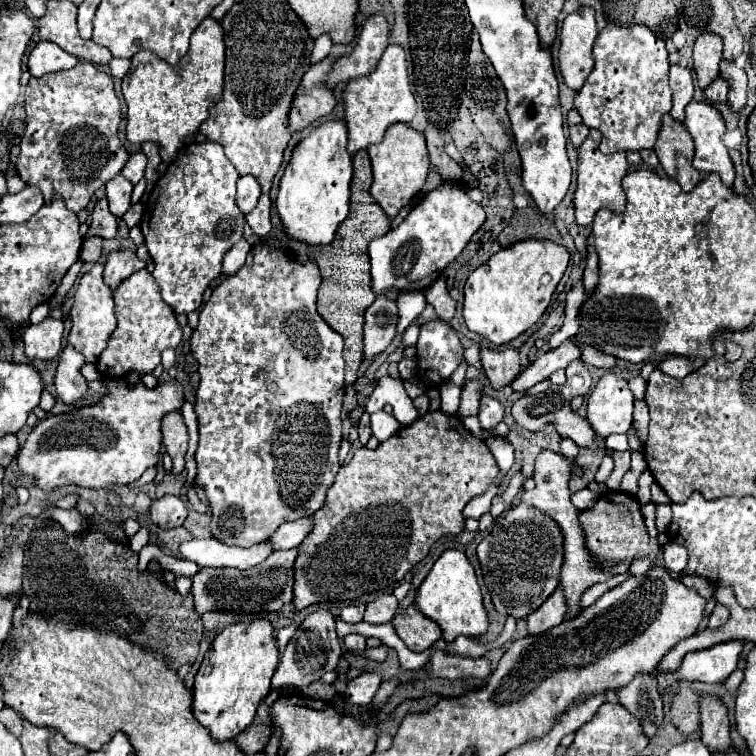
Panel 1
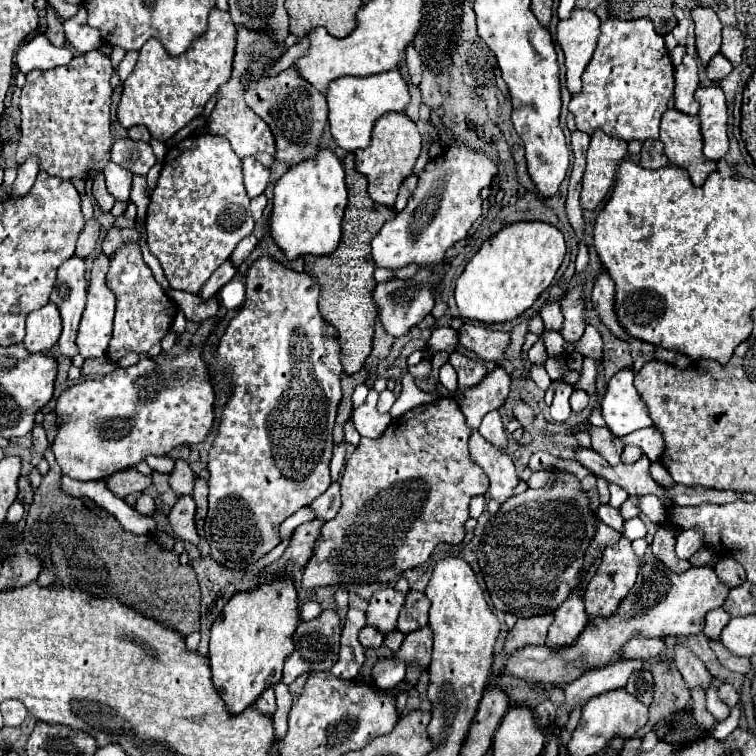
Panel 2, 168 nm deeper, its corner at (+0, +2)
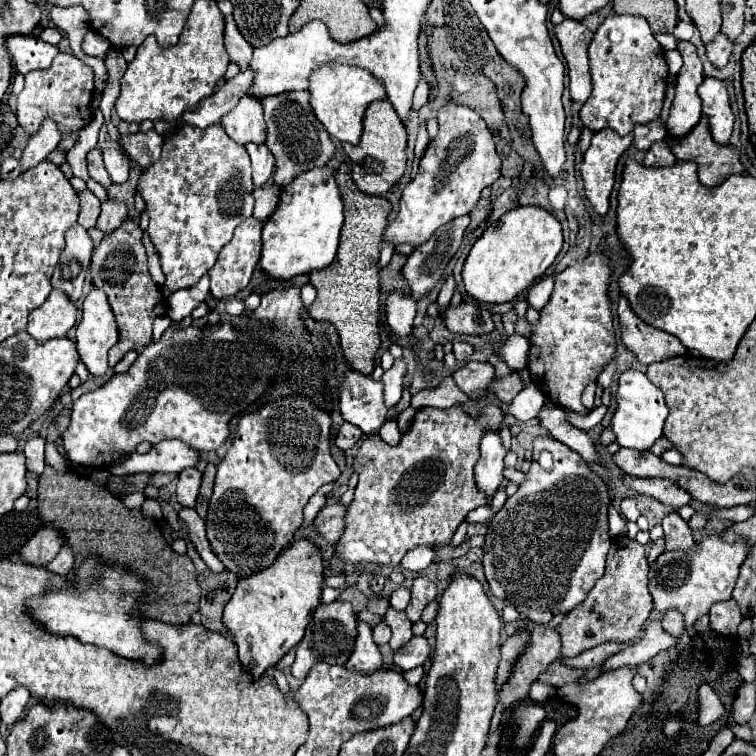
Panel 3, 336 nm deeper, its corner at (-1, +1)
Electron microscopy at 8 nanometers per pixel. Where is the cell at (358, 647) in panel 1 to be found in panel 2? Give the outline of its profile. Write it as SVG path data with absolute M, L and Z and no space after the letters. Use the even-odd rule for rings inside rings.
M370 626L360 630L360 634L358 634L358 640L360 640L360 644L364 648L380 648L382 646L382 638L384 638L384 634L378 632L376 628L370 628Z

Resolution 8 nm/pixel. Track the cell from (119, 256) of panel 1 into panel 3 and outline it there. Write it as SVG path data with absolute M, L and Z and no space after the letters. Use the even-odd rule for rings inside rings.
M109 197L107 201L101 203L101 215L97 219L97 227L103 231L103 233L111 233L115 231L127 217L127 207L125 203Z

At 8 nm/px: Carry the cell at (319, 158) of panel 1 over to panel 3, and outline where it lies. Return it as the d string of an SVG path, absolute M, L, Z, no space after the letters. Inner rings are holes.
M317 167L301 173L285 189L281 189L279 205L263 227L261 269L279 281L297 275L309 275L331 265L339 247L339 231L343 227L343 201L331 167Z

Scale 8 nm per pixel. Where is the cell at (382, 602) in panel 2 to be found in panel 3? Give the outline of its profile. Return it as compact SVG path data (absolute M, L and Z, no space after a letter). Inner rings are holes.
M389 607L387 613L385 613L385 623L387 623L387 625L391 627L391 631L393 631L393 637L391 637L391 641L389 641L389 645L391 645L393 651L401 649L401 647L413 637L413 633L411 633L411 625L413 625L413 623L407 619L405 611L395 611L393 607Z

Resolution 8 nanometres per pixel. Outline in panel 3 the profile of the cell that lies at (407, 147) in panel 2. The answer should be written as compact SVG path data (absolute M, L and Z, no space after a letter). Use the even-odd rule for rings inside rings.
M387 99L369 105L369 109L365 111L361 141L357 145L343 145L345 153L351 159L351 175L355 185L367 195L385 195L405 171L405 147L407 131L393 105Z

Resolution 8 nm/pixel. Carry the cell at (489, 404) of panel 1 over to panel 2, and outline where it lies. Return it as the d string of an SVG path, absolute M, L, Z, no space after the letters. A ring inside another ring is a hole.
M492 410L492 412L488 412L488 414L484 416L478 432L480 432L488 442L492 442L494 446L498 446L498 448L502 448L502 450L506 448L506 442L508 442L508 440L506 440L506 430L504 430L504 426L502 426L502 420L500 420L498 410Z

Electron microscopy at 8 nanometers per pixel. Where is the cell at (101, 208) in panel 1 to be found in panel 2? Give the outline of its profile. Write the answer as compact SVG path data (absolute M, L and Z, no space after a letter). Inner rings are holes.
M96 174L92 194L94 194L94 198L96 198L96 204L100 206L100 212L108 214L108 212L112 210L112 206L114 206L114 202L116 202L116 200L114 200L114 198L108 194L106 184L104 184L104 176L102 176L102 174Z

